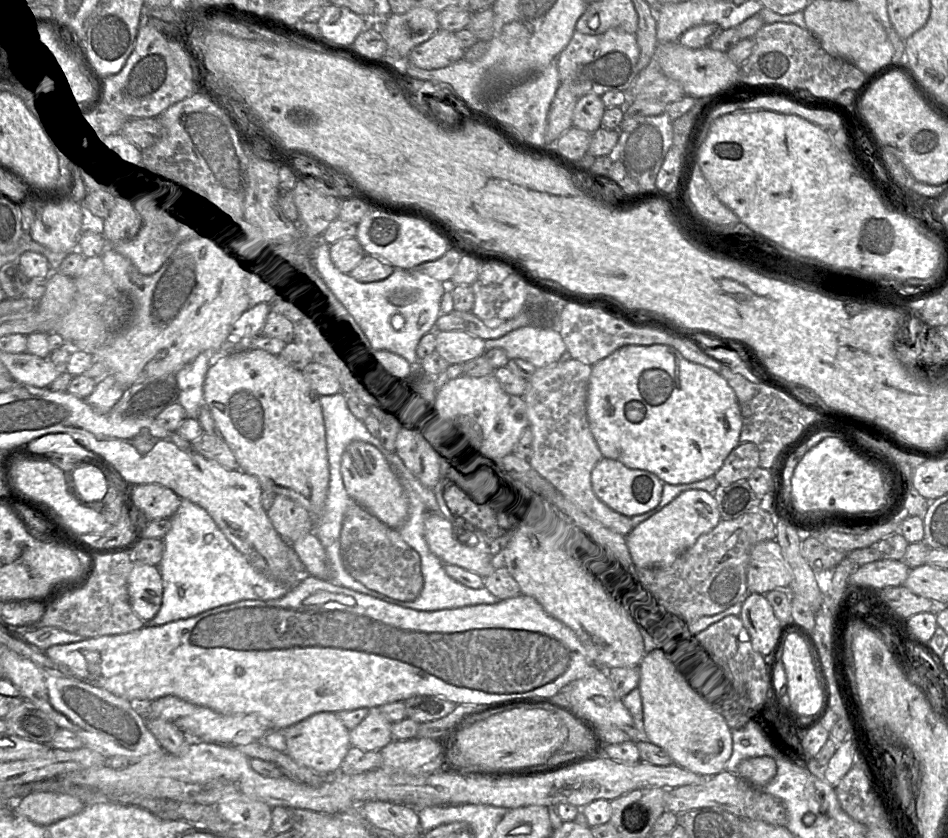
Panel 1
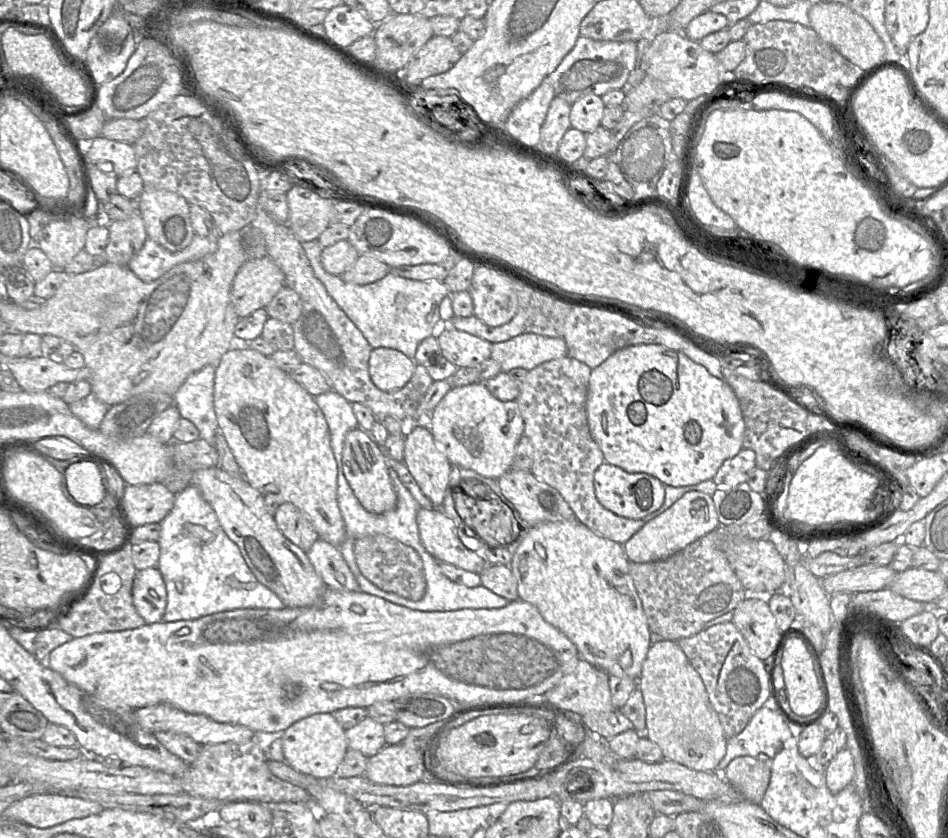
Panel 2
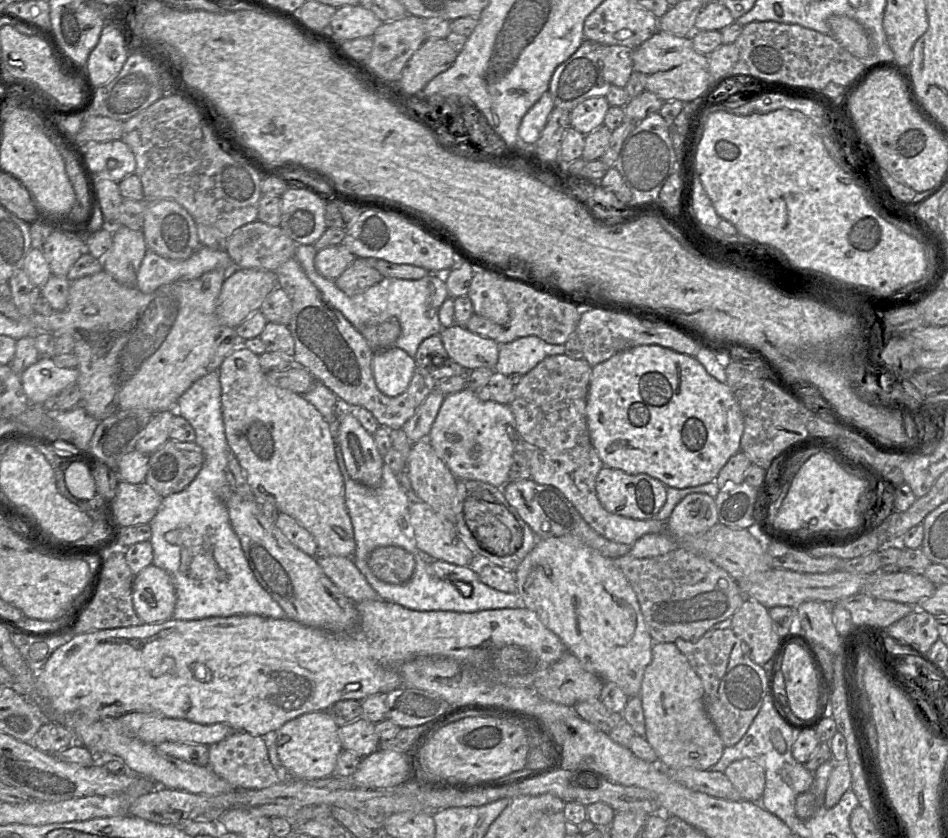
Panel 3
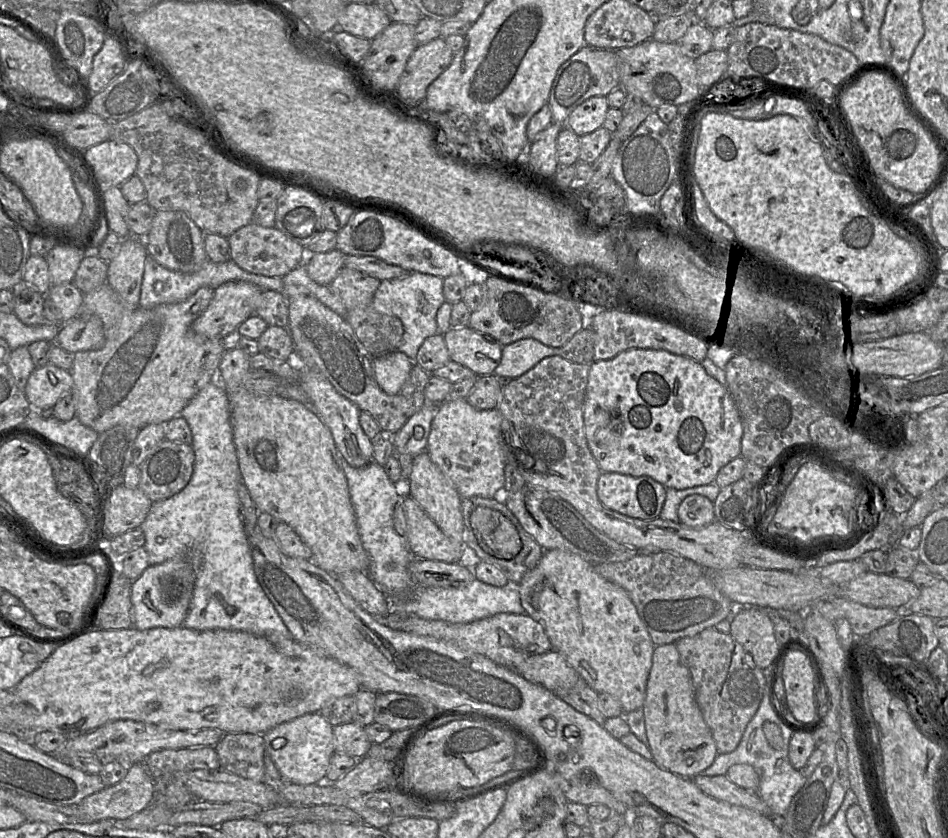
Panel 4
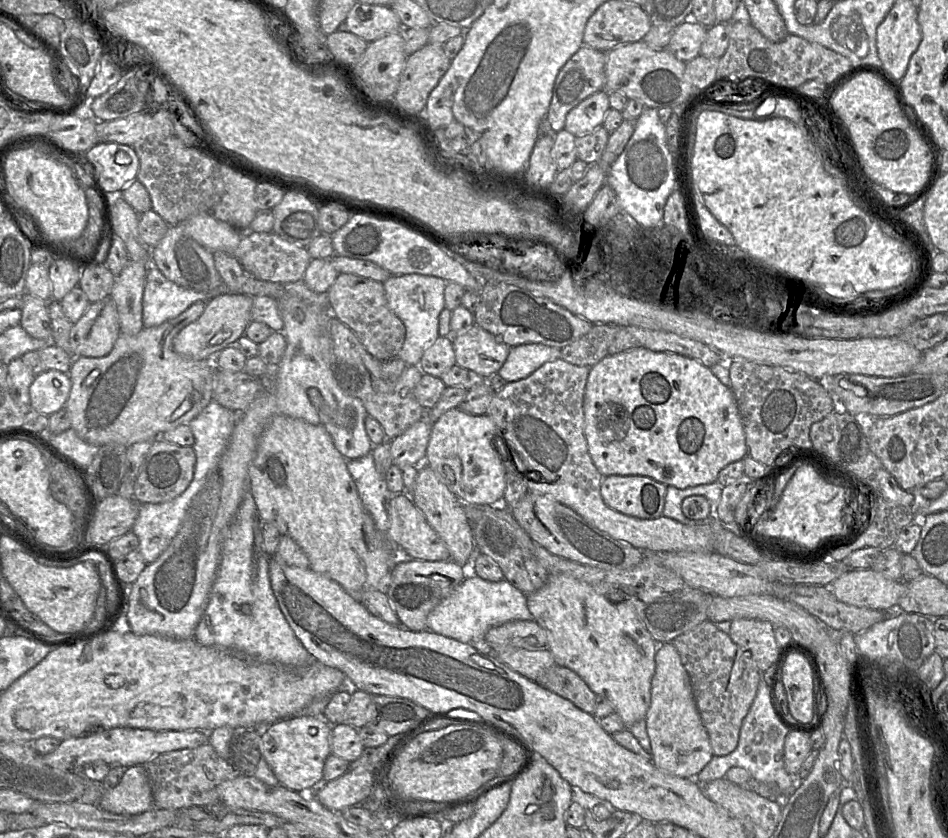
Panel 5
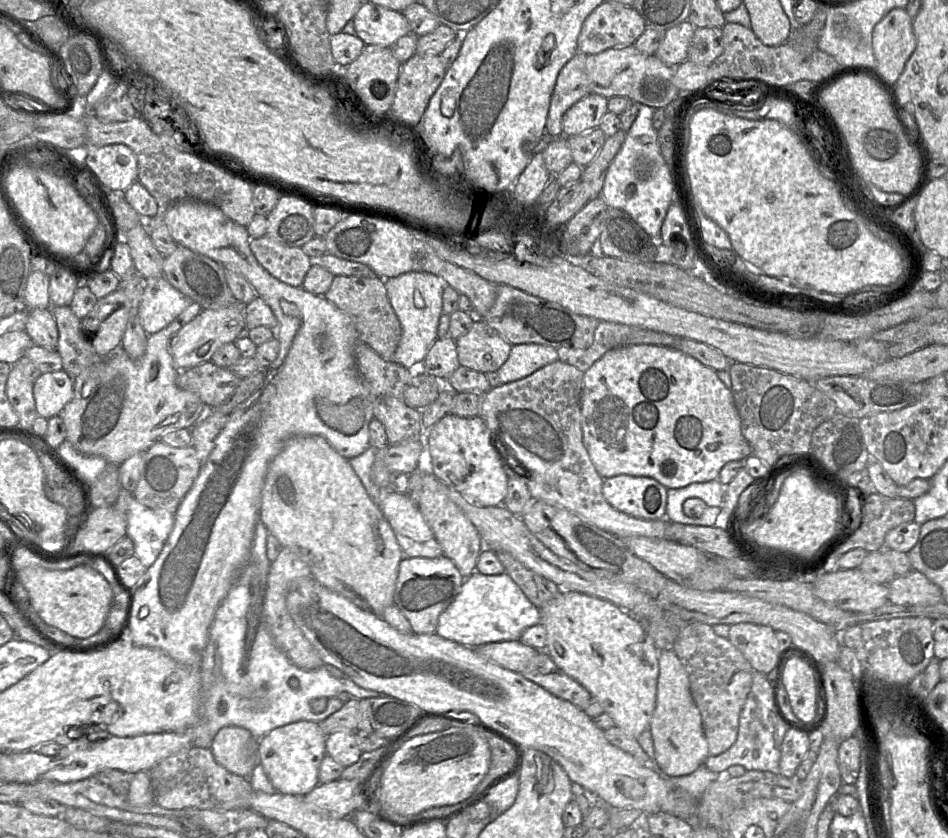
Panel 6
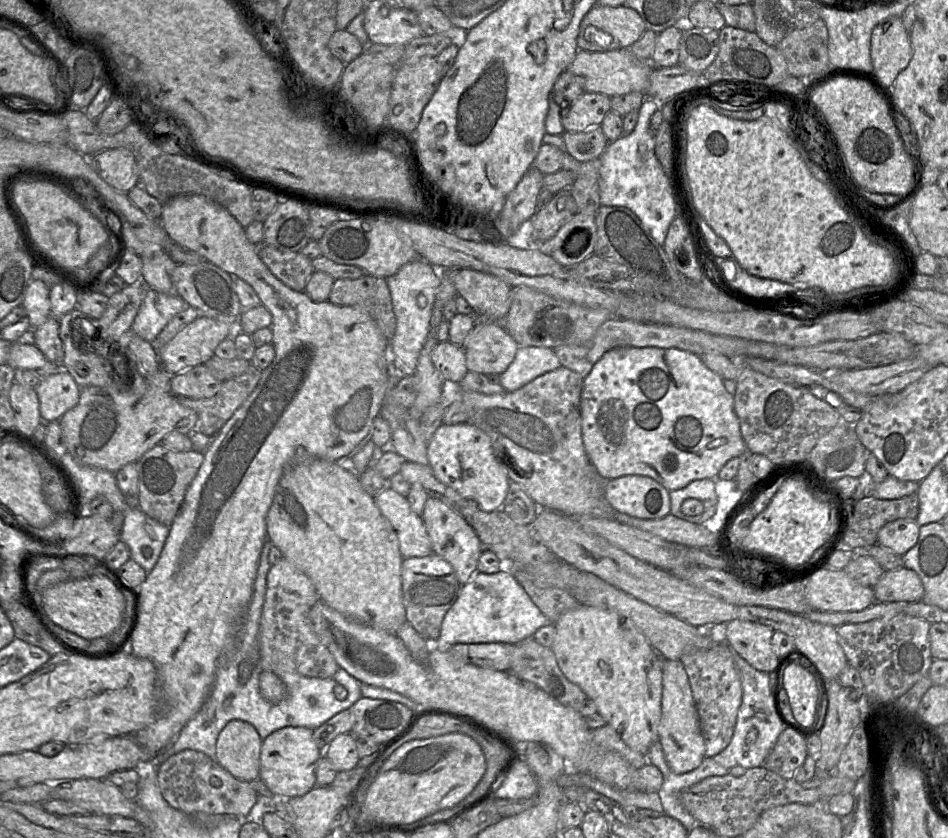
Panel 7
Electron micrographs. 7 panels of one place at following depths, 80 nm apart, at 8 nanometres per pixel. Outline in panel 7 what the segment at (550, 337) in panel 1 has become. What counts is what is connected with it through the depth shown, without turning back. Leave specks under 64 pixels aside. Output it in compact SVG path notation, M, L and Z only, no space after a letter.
M518 347L512 363L505 372L499 375L499 384L505 392L514 392L560 366L560 361L551 348Z

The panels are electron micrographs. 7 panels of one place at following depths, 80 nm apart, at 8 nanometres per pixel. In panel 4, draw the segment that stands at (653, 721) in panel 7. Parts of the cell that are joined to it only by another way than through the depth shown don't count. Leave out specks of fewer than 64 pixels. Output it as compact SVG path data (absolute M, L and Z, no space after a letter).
M561 549L545 550L538 564L524 575L522 580L517 584L516 588L519 592L521 604L525 610L525 613L527 613L543 627L550 640L552 649L562 654L566 662L578 672L581 678L593 690L597 693L608 693L613 696L620 702L624 713L643 708L646 697L647 680L652 666L654 644L645 625L638 615L634 604L623 588L600 576L596 572L594 565L587 562L579 555Z

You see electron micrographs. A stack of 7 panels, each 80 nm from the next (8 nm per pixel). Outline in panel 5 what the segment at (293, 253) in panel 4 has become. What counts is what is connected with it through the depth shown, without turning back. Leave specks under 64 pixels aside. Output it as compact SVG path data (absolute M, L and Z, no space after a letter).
M243 232L233 256L239 261L245 271L255 278L282 284L303 280L304 273L311 261L306 247L292 244L274 232Z

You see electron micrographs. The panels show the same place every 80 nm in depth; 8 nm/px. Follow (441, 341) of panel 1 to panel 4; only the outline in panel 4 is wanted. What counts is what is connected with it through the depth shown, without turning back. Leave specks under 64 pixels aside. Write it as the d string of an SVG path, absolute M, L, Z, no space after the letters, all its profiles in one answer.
M469 327L450 328L443 337L451 361L470 369L476 376L494 374L503 349L494 339Z

